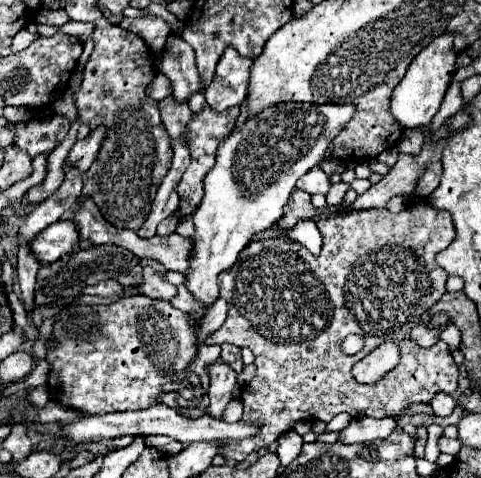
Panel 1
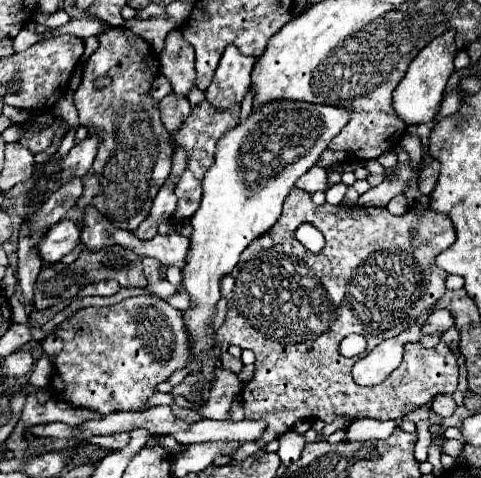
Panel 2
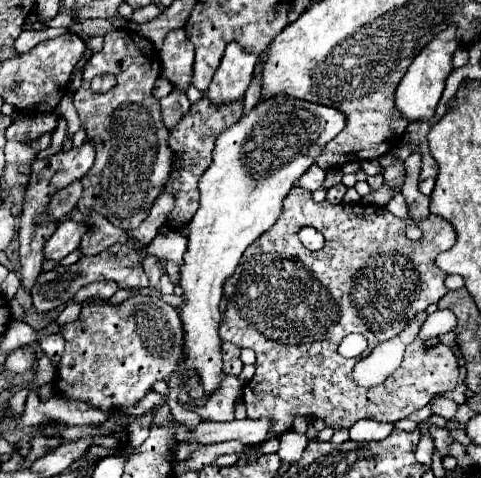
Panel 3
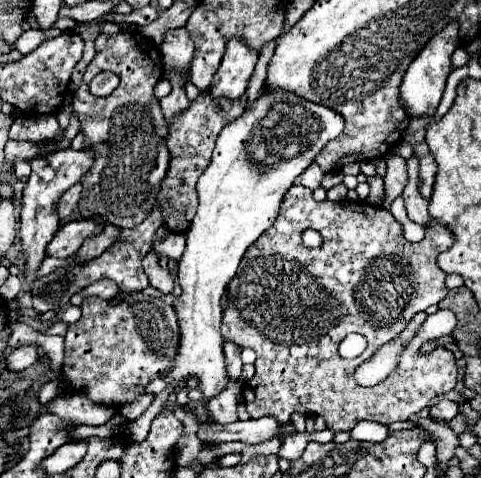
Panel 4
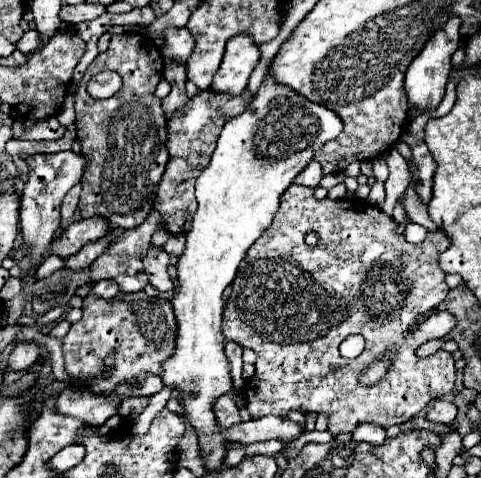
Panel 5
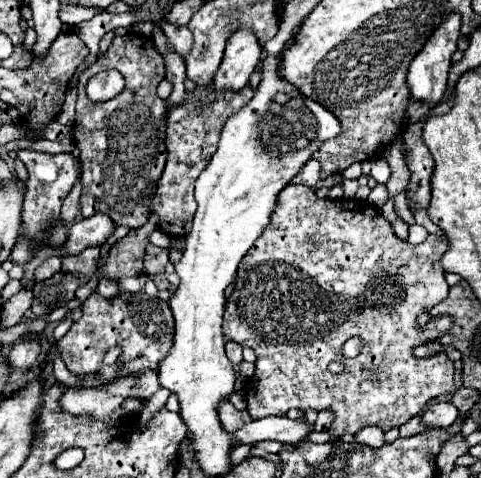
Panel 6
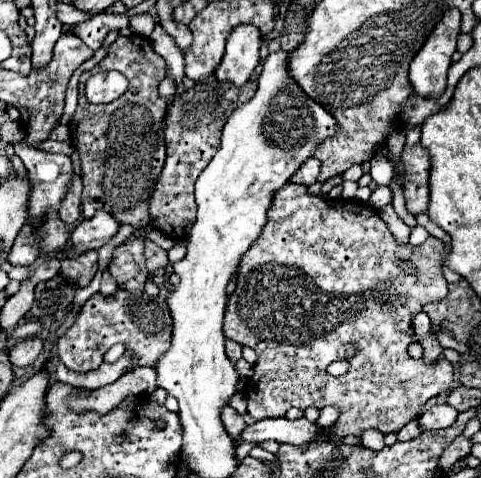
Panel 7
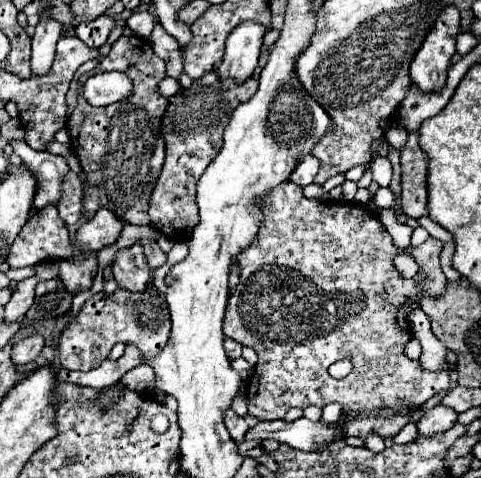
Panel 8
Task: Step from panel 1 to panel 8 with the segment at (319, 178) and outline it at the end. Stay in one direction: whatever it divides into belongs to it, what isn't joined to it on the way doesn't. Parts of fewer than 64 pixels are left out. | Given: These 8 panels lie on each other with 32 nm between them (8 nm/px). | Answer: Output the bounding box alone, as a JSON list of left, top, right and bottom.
[290,154,320,186]

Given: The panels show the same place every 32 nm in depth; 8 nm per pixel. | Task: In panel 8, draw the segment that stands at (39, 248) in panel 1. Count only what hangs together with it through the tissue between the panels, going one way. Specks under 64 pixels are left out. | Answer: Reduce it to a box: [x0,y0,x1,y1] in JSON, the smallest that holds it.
[76,208,124,252]

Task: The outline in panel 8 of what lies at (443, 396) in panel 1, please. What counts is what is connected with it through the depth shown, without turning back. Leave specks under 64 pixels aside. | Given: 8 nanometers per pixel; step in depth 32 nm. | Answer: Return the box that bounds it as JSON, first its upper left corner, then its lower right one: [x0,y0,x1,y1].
[416,406,456,436]

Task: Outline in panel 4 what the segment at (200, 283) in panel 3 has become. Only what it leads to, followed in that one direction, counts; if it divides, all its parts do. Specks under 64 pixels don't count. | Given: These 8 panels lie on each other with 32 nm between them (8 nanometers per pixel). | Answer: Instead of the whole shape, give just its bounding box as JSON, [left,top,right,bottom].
[166,88,344,426]

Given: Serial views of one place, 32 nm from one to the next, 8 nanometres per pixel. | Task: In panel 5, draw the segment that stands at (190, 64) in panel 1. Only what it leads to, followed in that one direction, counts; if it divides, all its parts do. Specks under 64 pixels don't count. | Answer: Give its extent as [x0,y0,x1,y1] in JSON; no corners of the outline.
[162,28,194,64]

